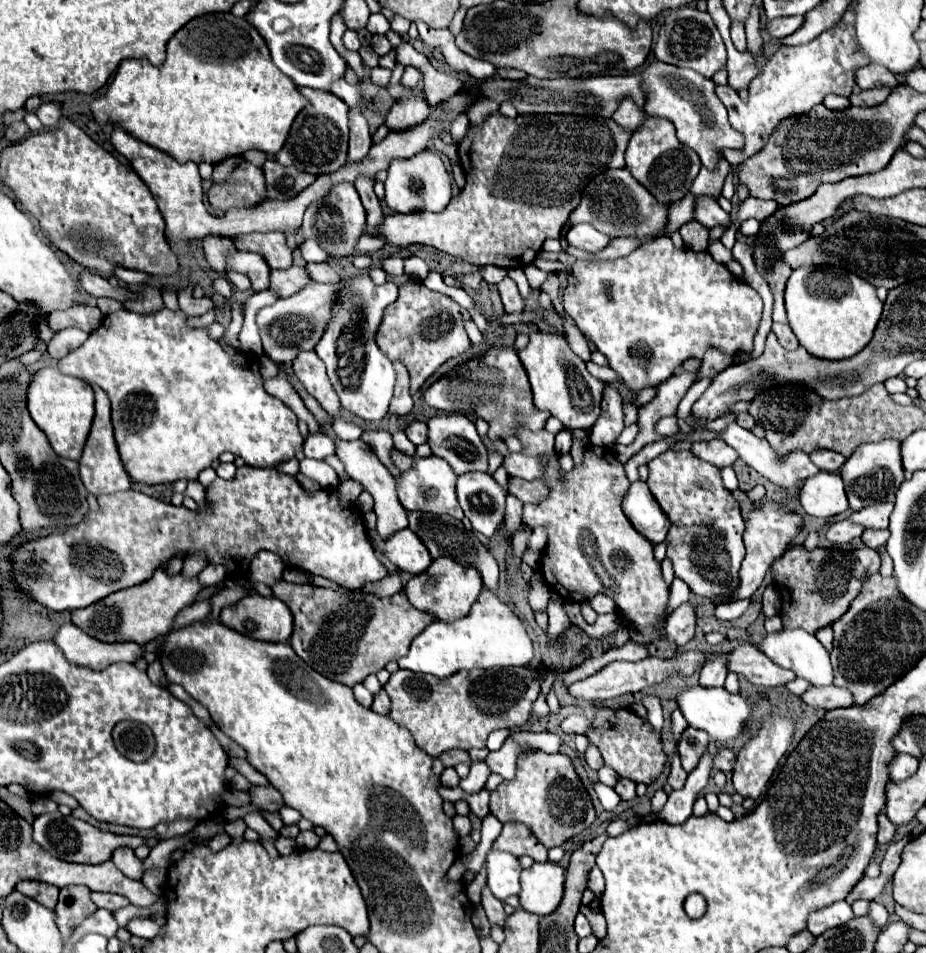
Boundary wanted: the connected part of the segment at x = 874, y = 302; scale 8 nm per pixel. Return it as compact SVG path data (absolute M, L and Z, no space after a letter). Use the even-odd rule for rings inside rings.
M801 266L793 270L785 290L785 306L789 326L793 328L799 344L809 354L829 360L851 358L861 352L873 338L883 312L875 286L845 269L821 266Z

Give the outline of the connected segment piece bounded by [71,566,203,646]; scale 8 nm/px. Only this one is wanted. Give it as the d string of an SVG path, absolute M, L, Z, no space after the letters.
M161 566L153 572L153 576L137 586L123 588L119 592L109 594L107 598L71 612L71 620L85 634L101 640L101 642L135 642L145 646L147 642L165 636L173 630L173 622L177 614L197 600L197 594L203 590L203 584L195 578L187 578L179 574L167 574L167 566Z

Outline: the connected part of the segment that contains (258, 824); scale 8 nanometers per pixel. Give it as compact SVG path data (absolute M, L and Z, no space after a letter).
M251 812L251 814L247 814L243 820L245 820L245 824L247 824L251 830L255 830L261 838L265 838L265 836L277 836L277 832L269 826L269 822L267 822L259 812Z

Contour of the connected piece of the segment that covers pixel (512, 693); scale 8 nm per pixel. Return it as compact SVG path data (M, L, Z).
M541 664L537 666L497 666L497 668L475 668L475 670L461 670L447 678L437 678L433 674L415 674L409 670L397 670L391 674L389 682L383 686L383 690L391 698L391 712L389 716L401 726L411 732L415 738L415 744L425 750L429 756L439 756L445 750L451 748L483 748L487 736L493 730L499 728L515 728L529 720L531 706L539 696L539 688L545 680L545 674L551 668L545 668Z

